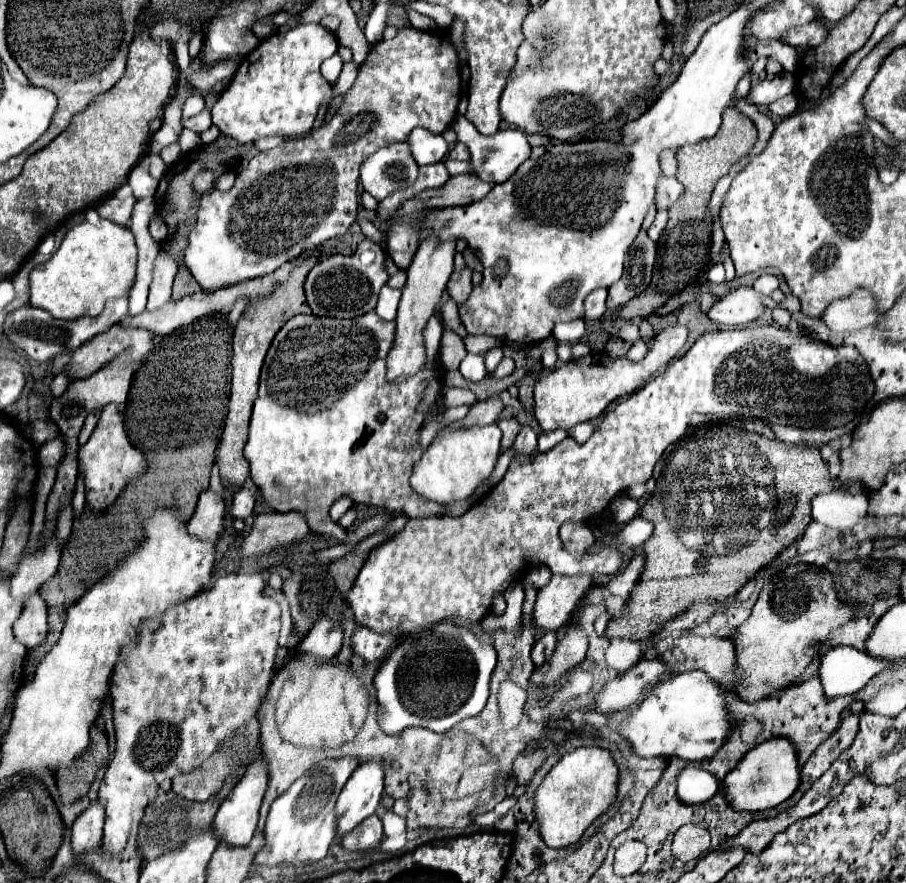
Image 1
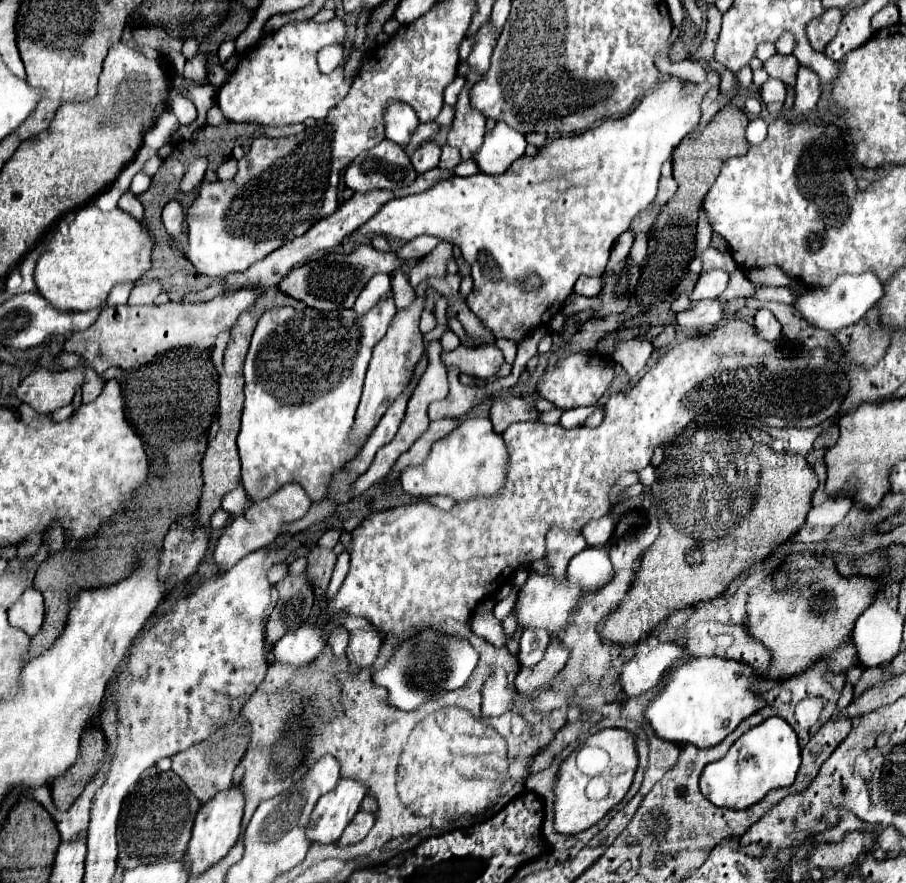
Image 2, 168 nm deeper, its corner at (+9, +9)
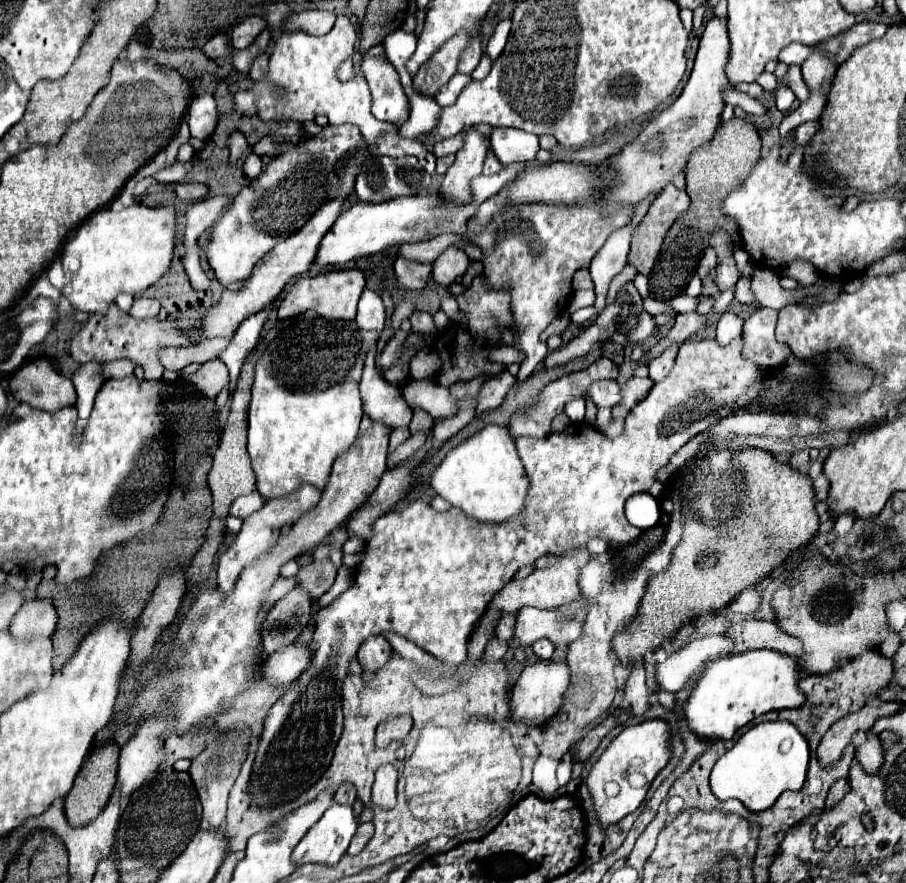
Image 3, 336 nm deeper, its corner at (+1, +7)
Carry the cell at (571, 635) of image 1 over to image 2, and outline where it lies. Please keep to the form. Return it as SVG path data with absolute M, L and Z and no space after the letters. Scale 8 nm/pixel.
M553 640L543 656L543 660L531 668L521 668L515 676L515 686L519 694L533 694L535 690L549 684L567 664L569 650L563 646L561 640Z

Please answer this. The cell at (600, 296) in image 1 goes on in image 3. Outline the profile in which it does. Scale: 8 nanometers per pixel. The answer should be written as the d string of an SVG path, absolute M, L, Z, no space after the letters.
M579 270L579 272L573 276L573 288L575 288L575 290L593 288L593 280L591 280L591 276L589 276L589 270Z

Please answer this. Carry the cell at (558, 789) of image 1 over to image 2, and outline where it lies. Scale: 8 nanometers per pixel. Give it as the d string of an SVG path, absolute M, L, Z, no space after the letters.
M609 728L589 736L585 744L559 768L555 780L555 830L573 836L597 824L613 806L625 798L637 766L639 758L635 734L621 728Z

